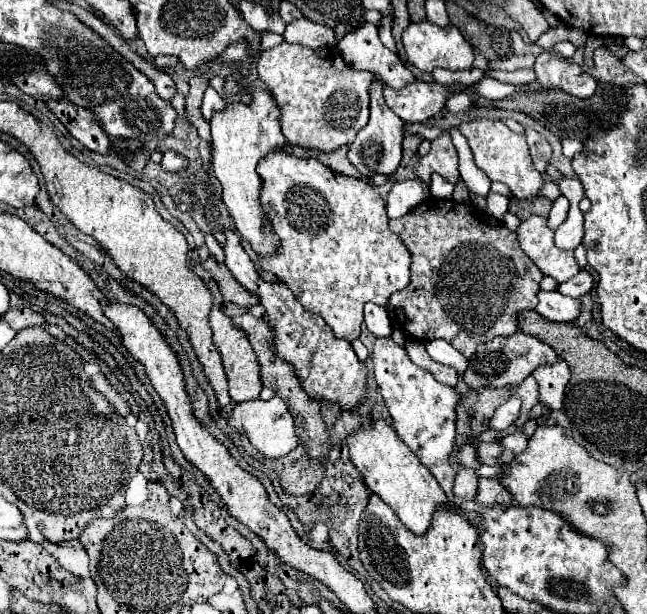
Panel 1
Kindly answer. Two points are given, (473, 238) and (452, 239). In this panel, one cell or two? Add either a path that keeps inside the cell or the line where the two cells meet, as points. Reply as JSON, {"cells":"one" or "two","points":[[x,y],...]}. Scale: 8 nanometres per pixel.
{"cells":"one","points":[[462,235]]}

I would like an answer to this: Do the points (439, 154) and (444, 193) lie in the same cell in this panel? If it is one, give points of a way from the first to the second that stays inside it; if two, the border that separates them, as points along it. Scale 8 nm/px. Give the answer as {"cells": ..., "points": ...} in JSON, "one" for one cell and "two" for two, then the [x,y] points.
{"cells":"two","points":[[428,184],[430,182],[430,177],[433,174],[443,175],[448,181],[450,181],[450,183],[455,184]]}

